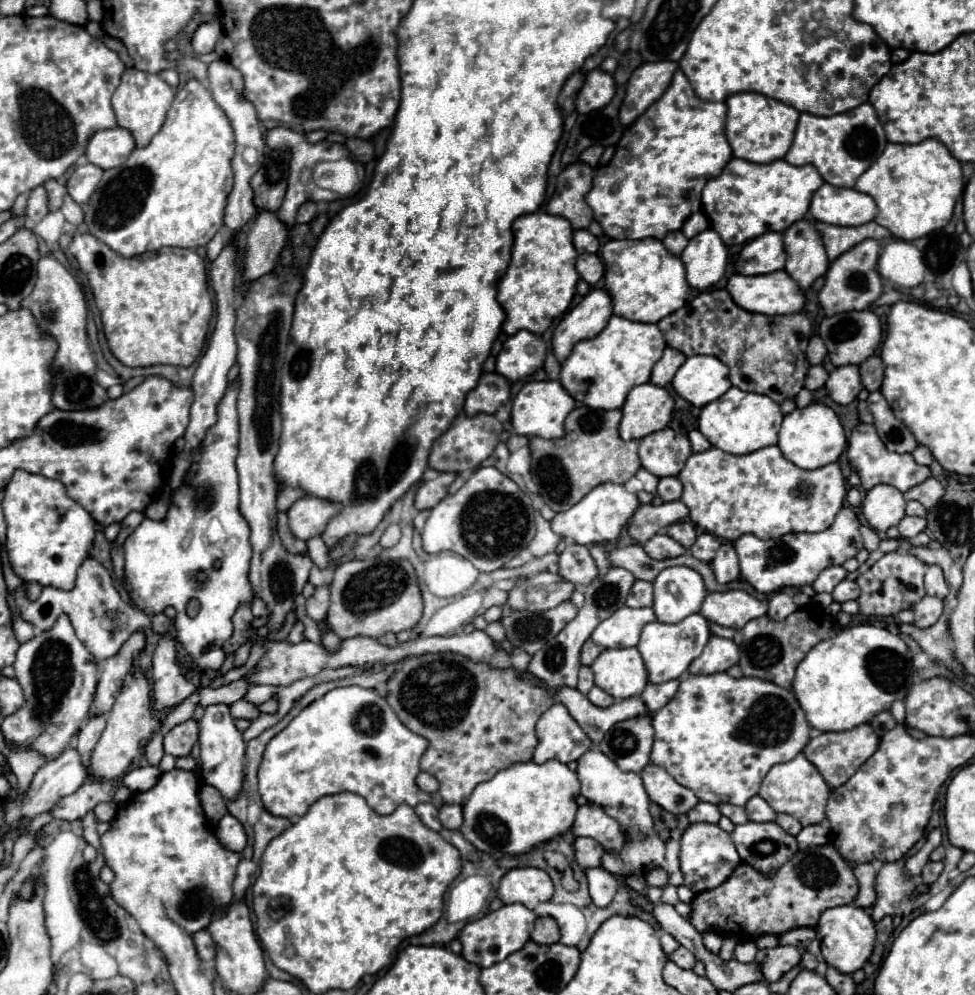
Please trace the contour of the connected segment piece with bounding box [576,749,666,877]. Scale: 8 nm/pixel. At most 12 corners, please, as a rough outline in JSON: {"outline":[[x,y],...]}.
{"outline":[[598,749],[578,759],[580,793],[622,817],[624,847],[604,851],[614,875],[664,865],[638,773]]}

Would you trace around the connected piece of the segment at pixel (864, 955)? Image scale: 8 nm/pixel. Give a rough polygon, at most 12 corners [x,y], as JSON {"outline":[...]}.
{"outline":[[856,905],[826,909],[816,925],[826,963],[854,973],[876,929]]}

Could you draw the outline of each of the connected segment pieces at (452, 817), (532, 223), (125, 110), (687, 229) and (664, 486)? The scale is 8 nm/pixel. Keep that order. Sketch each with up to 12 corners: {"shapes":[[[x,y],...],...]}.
{"shapes":[[[446,803],[440,821],[446,829],[460,829],[462,807]],[[518,217],[498,285],[502,331],[542,335],[580,279],[572,227]],[[124,71],[112,95],[118,125],[146,147],[174,89],[158,75]],[[702,211],[692,213],[682,225],[688,239],[710,227]],[[662,477],[658,497],[678,501],[682,483],[678,477]]]}

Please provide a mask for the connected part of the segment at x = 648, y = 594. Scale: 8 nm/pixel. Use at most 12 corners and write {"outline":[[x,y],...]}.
{"outline":[[636,581],[628,607],[652,607],[652,583]]}

